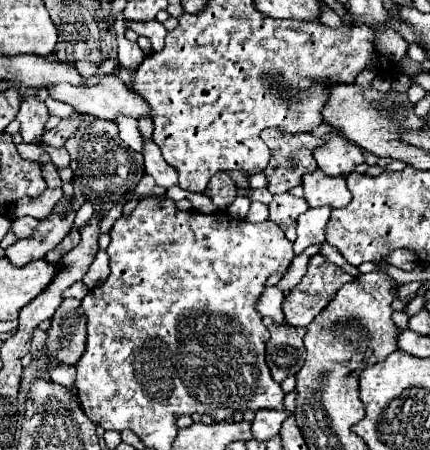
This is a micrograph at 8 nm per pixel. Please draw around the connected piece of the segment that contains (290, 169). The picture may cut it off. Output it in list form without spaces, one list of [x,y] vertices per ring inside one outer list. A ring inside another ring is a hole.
[[[264,129],[260,137],[272,151],[266,167],[268,189],[272,193],[286,193],[302,183],[302,175],[318,169],[312,153],[316,147],[324,145],[322,139],[310,133],[292,135],[278,129]]]

